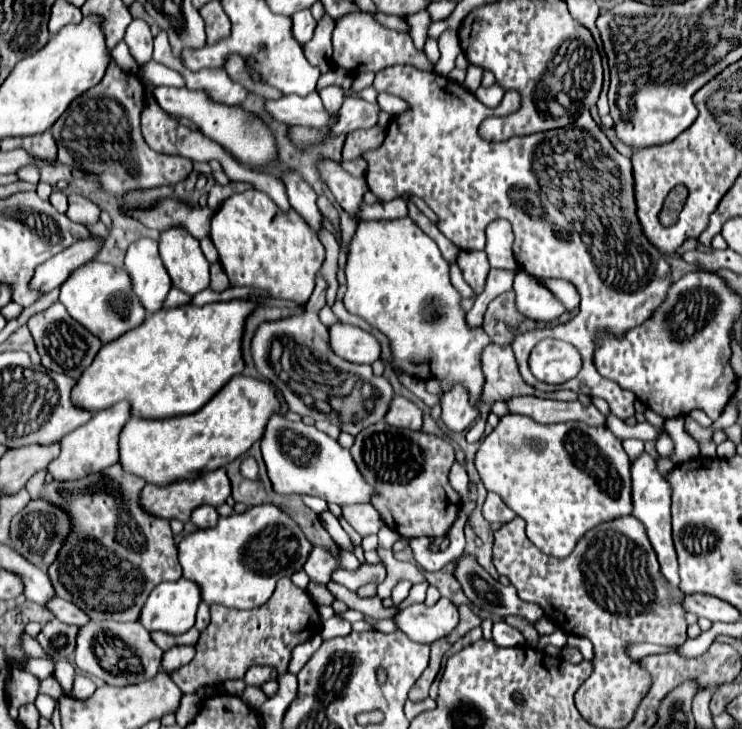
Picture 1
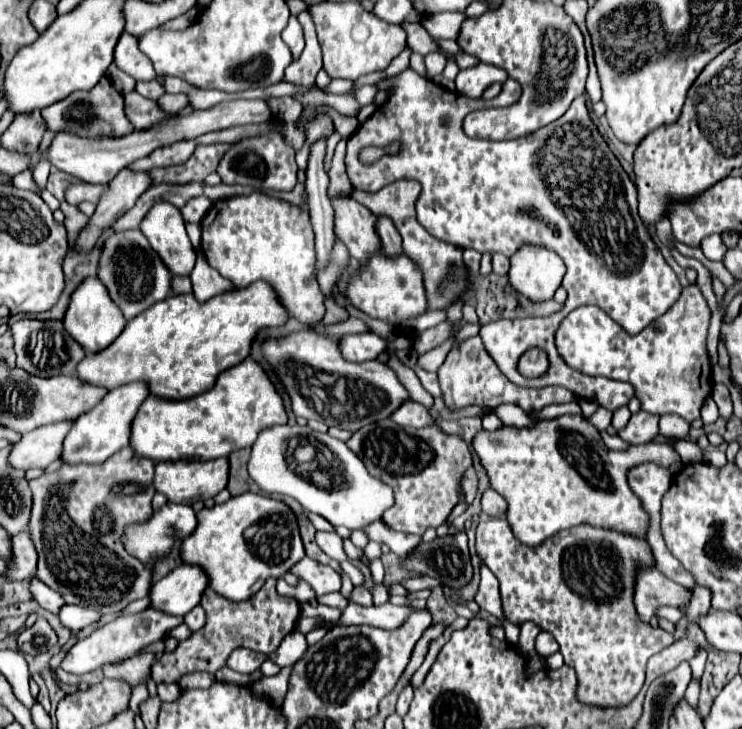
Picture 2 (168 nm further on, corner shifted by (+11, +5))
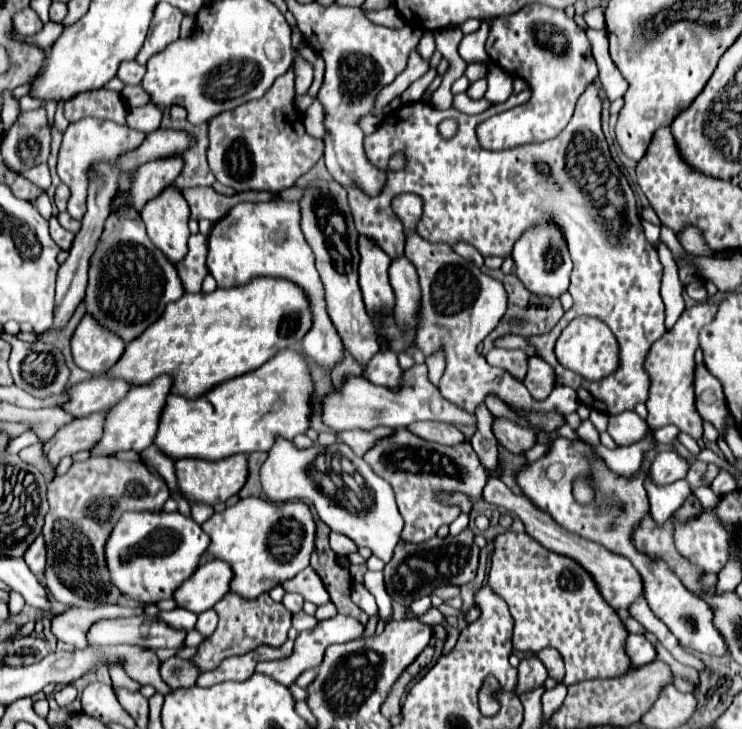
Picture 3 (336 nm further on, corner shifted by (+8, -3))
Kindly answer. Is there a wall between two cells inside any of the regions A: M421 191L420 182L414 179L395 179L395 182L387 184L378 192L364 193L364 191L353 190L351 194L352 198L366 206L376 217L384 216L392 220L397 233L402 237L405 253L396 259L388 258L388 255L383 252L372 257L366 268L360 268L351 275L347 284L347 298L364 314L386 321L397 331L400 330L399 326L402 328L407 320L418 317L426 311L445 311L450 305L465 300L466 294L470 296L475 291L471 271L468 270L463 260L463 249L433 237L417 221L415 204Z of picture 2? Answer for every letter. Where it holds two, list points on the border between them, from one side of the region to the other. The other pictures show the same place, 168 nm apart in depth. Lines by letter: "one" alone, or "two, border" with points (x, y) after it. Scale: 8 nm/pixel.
A: two, border (405, 253), (419, 270), (426, 300), (424, 307), (427, 310)

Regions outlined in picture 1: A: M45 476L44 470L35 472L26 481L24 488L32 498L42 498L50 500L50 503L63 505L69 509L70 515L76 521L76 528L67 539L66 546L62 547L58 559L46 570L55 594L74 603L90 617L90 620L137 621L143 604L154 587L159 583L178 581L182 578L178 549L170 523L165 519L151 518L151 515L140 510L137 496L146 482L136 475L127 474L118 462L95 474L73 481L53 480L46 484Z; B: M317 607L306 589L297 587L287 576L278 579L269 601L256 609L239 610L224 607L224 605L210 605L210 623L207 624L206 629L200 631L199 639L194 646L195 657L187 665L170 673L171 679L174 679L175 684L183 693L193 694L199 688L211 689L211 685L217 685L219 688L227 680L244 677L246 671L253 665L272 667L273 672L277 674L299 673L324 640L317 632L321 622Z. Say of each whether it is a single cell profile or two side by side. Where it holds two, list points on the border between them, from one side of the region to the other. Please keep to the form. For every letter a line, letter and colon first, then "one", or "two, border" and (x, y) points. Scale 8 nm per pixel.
A: one
B: two, border (317, 632), (306, 641), (301, 642), (291, 652), (287, 667), (288, 671)

